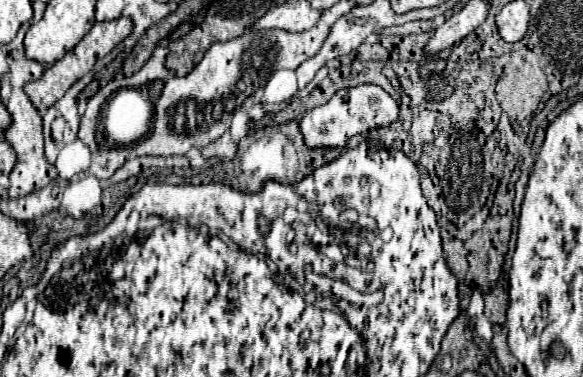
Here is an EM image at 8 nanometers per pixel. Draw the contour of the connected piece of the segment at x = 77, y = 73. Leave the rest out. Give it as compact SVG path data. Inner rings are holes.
M117 18L117 20L111 20L111 22L95 22L93 28L83 36L83 40L73 48L69 50L61 60L57 60L55 64L51 64L45 74L39 78L39 80L33 80L25 86L25 94L31 98L33 106L45 114L49 106L53 106L59 98L63 98L63 94L79 80L83 78L99 58L107 56L119 42L123 42L129 34L133 32L133 20L131 18Z

